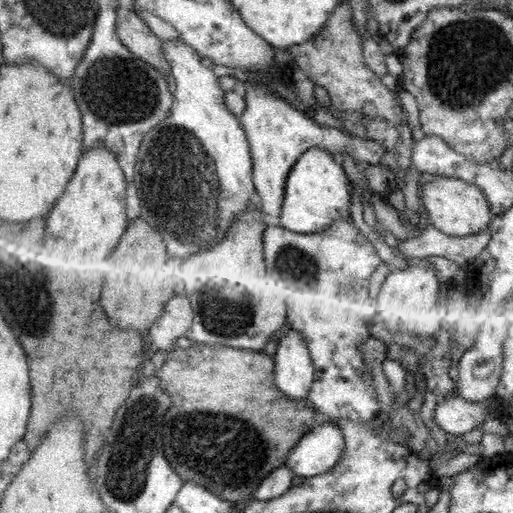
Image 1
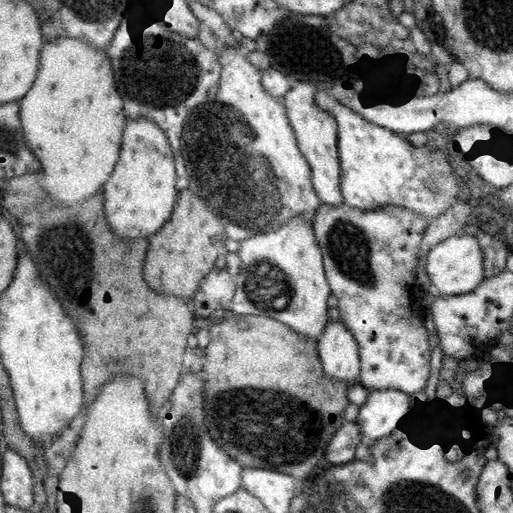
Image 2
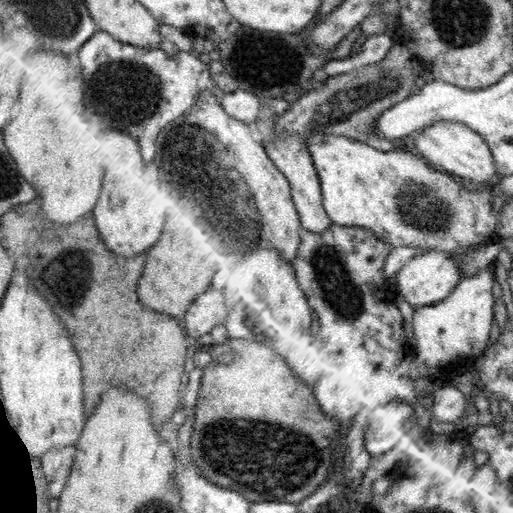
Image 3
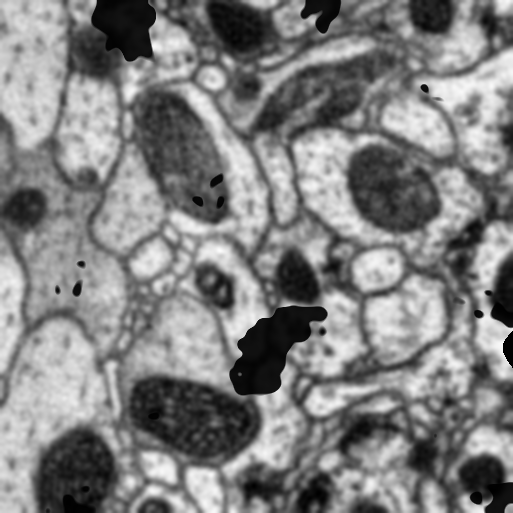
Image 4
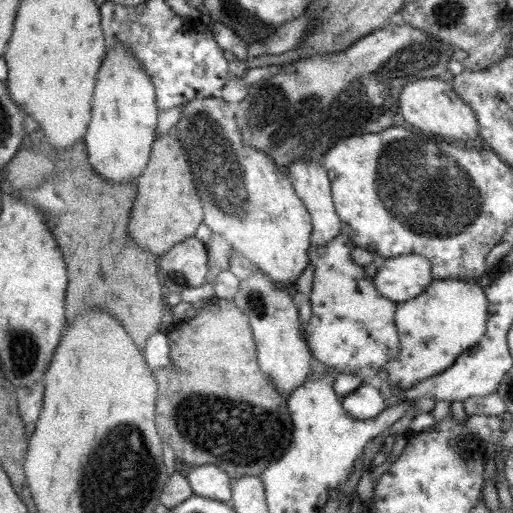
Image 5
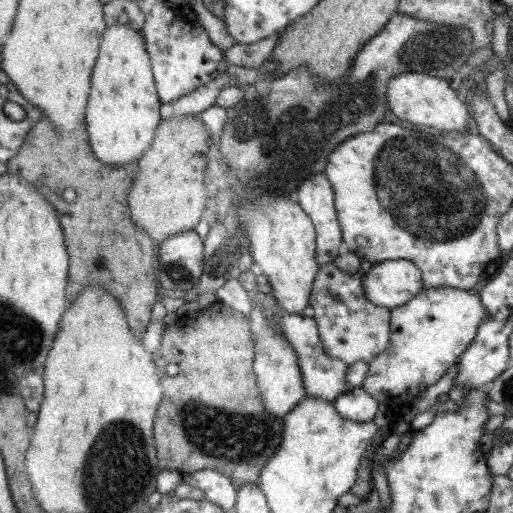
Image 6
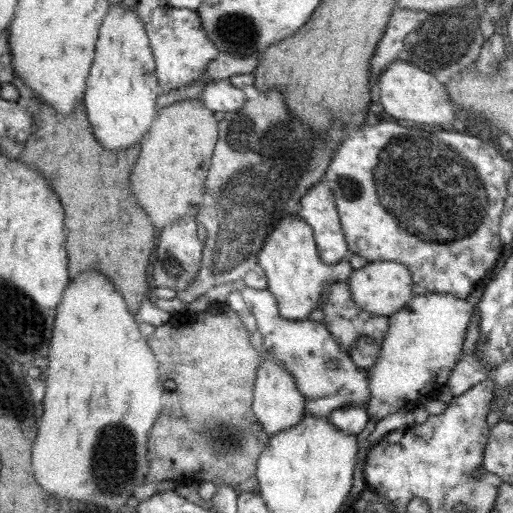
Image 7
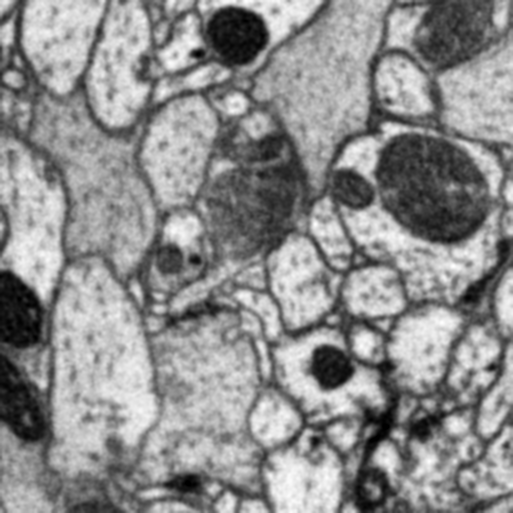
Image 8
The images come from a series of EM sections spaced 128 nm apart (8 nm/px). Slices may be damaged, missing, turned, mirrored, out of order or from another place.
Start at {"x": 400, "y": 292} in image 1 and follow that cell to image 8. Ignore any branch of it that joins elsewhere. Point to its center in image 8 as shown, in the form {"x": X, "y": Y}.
{"x": 370, "y": 292}

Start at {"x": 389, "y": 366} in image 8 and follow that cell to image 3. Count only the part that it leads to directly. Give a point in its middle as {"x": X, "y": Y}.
{"x": 449, "y": 336}

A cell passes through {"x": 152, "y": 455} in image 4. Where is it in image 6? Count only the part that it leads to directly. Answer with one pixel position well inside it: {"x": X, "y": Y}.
{"x": 215, "y": 487}

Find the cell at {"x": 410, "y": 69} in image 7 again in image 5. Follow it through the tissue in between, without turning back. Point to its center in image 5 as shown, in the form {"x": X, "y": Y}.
{"x": 432, "y": 105}

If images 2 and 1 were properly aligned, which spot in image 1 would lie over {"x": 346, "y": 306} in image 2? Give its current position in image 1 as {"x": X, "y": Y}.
{"x": 303, "y": 340}

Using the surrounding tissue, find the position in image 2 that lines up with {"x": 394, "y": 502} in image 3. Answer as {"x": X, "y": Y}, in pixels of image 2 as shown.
{"x": 394, "y": 482}

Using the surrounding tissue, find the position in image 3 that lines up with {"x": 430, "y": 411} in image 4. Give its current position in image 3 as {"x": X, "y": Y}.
{"x": 485, "y": 421}

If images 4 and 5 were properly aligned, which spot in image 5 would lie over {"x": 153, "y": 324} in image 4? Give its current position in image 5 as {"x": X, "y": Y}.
{"x": 192, "y": 334}

